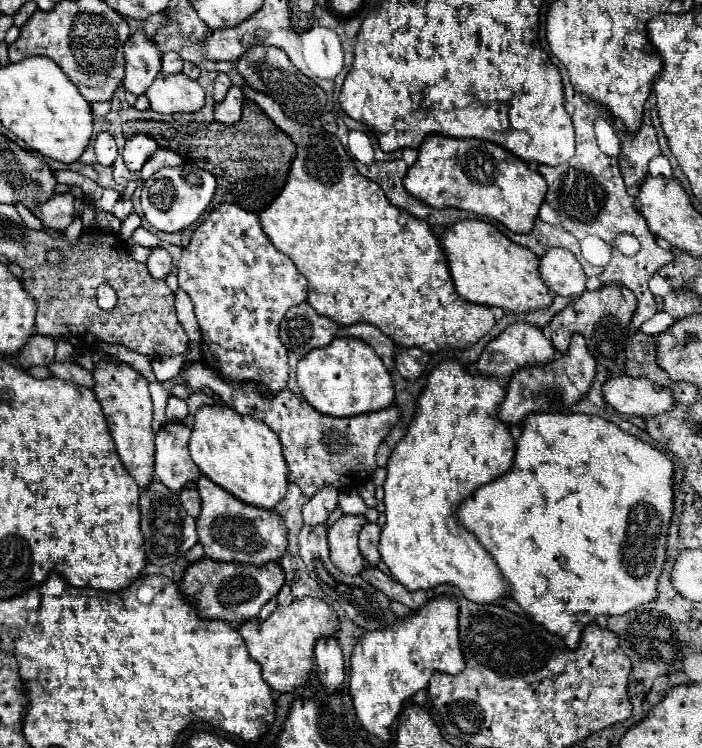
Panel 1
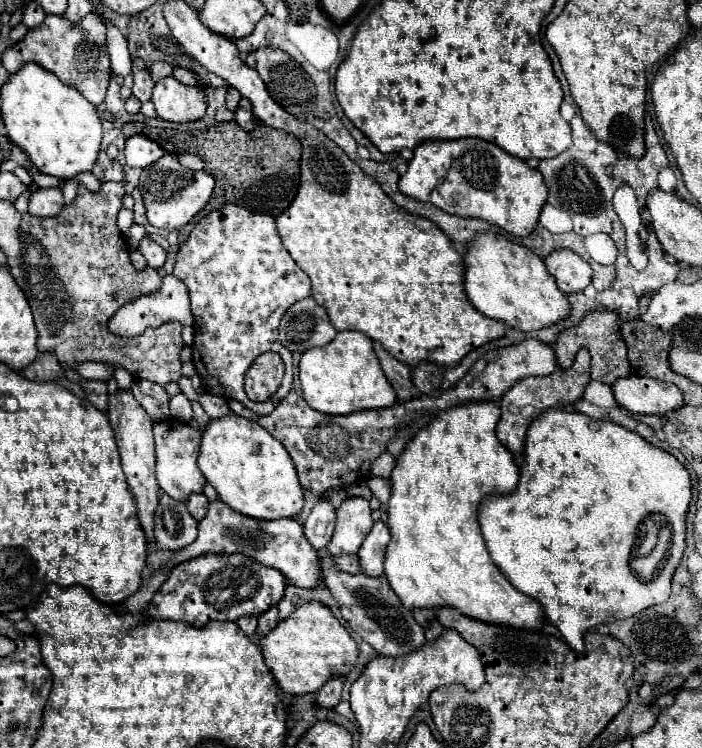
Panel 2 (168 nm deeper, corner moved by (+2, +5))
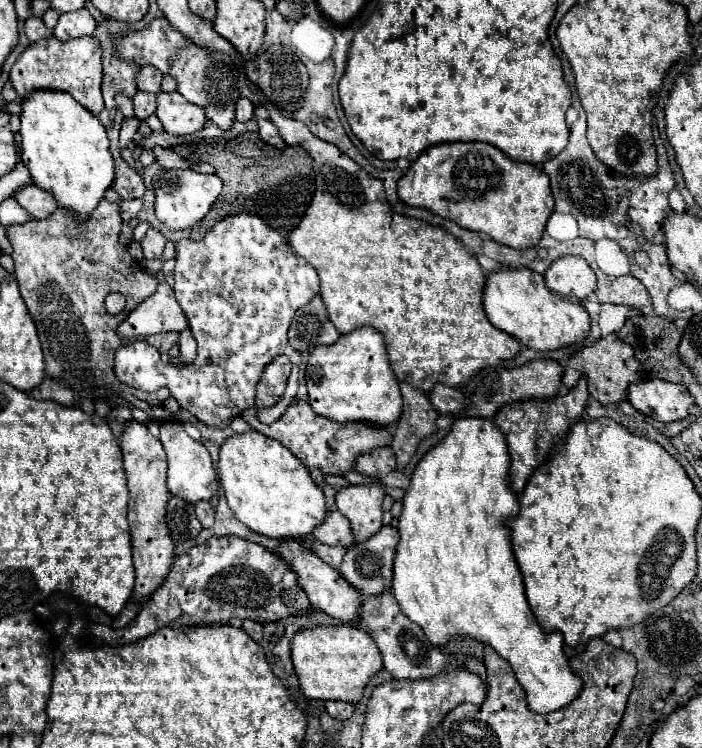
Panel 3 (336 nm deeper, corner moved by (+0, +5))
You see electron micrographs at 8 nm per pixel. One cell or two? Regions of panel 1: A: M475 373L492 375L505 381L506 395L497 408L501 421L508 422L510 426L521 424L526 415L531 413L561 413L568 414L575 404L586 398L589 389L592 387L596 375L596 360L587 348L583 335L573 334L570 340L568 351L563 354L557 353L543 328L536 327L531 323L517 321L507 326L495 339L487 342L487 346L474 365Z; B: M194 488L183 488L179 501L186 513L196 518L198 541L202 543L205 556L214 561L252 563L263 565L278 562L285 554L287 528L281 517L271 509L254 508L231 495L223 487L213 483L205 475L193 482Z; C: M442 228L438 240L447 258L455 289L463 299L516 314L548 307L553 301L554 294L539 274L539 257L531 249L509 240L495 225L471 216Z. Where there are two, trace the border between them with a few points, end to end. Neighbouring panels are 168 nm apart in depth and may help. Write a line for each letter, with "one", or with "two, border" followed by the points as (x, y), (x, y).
A: two, border (557, 353), (554, 358), (546, 362), (521, 366), (506, 381)
B: two, border (194, 488), (200, 499), (200, 510), (197, 517)
C: one

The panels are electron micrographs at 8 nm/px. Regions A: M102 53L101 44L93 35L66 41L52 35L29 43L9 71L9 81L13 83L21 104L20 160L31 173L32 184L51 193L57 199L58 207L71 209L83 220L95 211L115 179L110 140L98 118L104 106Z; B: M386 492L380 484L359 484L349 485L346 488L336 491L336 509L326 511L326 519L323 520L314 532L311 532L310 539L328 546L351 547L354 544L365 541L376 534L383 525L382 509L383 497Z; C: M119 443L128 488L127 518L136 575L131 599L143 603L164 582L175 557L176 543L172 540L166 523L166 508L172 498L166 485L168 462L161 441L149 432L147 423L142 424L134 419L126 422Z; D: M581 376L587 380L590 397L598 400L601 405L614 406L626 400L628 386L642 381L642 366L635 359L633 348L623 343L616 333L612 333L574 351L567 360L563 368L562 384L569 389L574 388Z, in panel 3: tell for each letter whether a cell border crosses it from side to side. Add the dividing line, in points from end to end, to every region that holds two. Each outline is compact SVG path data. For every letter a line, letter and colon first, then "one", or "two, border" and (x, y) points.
A: two, border (20, 99), (34, 89), (54, 88), (68, 92), (79, 103), (97, 115)
B: two, border (335, 509), (348, 519), (354, 543)
C: one
D: one

